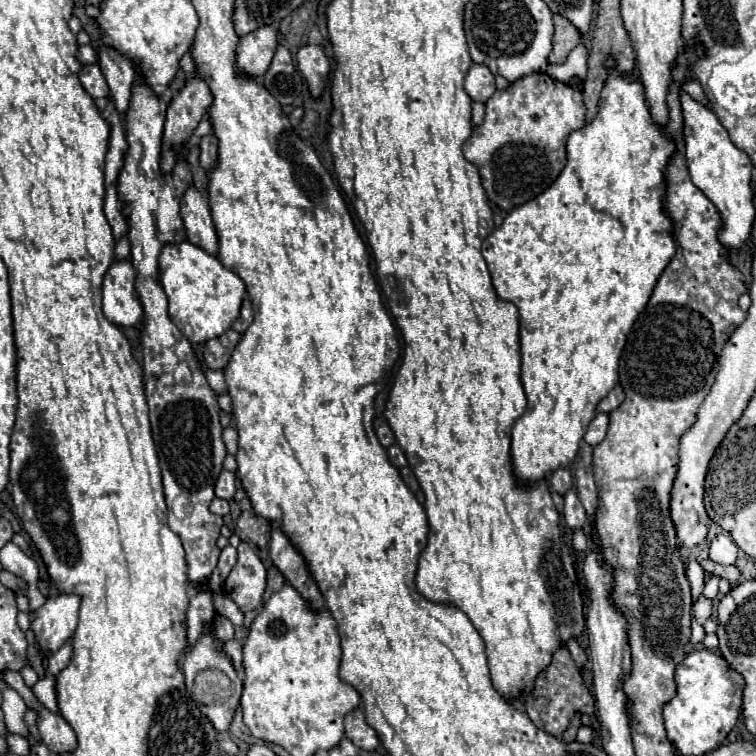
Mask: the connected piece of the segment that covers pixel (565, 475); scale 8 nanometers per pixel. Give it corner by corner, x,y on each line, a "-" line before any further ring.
564,468
562,470
556,470
552,474
552,478
550,478
550,488
554,492
558,492
560,496
564,496
572,488
572,476
570,476
570,472
564,470

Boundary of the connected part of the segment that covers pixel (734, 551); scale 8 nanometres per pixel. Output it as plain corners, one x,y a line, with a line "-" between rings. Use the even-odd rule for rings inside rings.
720,532
710,542
710,558
718,564
734,564
738,558
738,546
728,532

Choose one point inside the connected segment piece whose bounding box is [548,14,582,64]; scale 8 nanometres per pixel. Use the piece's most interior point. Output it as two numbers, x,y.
566,37

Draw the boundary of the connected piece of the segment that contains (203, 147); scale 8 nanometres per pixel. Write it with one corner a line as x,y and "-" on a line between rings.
208,134
200,140
200,166
210,172
216,164
216,152
218,152
218,142
214,134

